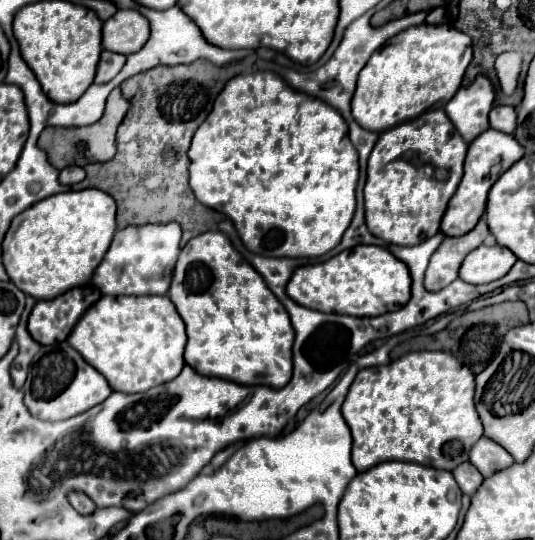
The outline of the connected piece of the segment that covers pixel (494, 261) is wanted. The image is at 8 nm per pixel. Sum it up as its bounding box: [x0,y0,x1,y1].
[460,246,516,284]

